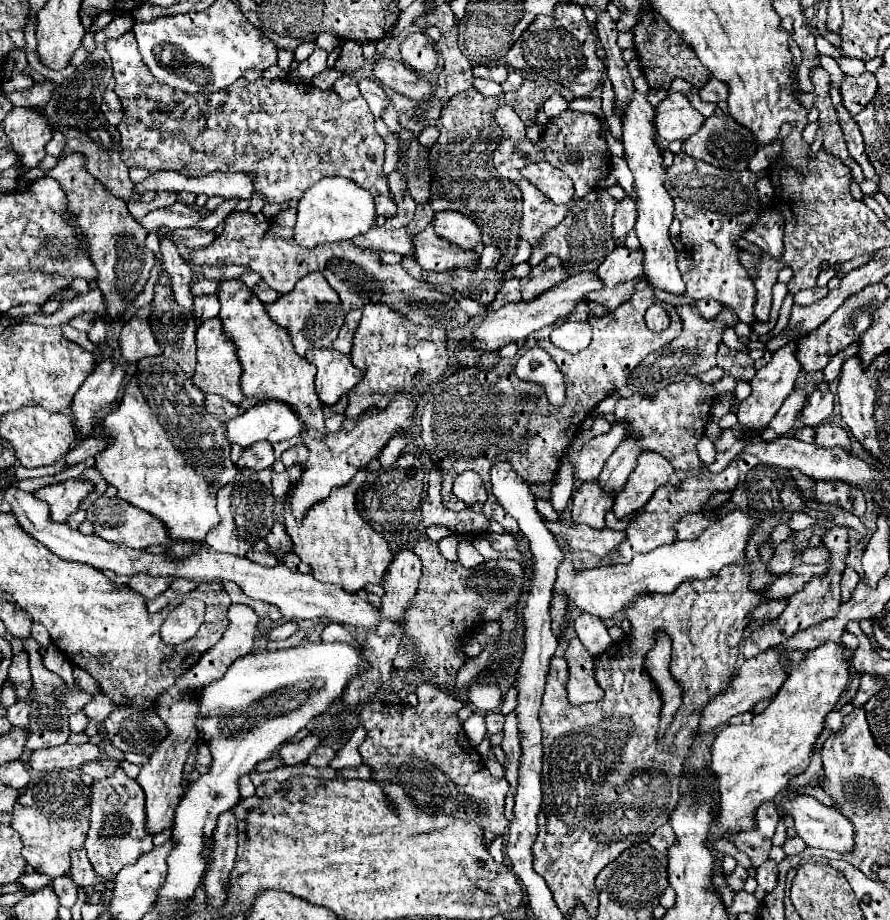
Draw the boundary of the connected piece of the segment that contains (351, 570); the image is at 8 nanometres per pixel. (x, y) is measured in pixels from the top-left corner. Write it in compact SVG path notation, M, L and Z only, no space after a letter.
M292 465L286 469L290 475L290 491L282 499L282 517L286 525L286 533L294 541L294 553L312 567L312 575L322 583L334 583L342 585L342 589L354 593L358 589L364 589L368 583L382 583L382 573L386 571L386 565L390 565L390 545L378 533L368 521L362 519L358 511L358 491L366 483L368 469L360 469L354 479L338 489L332 489L330 495L318 503L314 503L302 521L296 521L292 515L290 505L290 493L294 485L300 481L304 467Z

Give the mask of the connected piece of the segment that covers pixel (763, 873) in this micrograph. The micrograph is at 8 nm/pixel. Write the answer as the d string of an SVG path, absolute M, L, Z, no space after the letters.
M772 859L762 863L756 869L756 881L758 881L758 887L756 887L754 895L758 901L762 901L766 897L766 893L770 893L778 883L778 863Z

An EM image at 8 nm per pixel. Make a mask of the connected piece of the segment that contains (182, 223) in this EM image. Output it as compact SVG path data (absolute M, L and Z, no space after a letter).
M174 203L170 207L164 209L156 209L150 211L144 219L142 225L152 233L158 231L160 227L168 227L168 229L178 229L178 227L194 227L196 223L200 223L202 219L206 219L210 215L210 211L206 207L198 209L194 203L186 205L186 203Z

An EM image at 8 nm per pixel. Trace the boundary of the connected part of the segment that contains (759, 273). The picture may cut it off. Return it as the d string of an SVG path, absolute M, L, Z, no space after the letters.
M742 251L742 263L752 271L756 285L756 319L760 323L768 321L772 307L772 287L776 285L780 273L780 261L770 255L762 255L762 259L754 259L748 251Z

